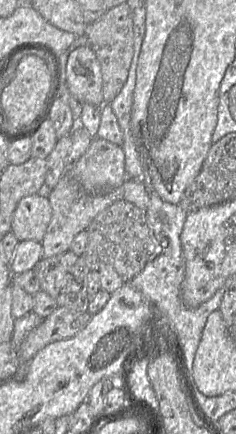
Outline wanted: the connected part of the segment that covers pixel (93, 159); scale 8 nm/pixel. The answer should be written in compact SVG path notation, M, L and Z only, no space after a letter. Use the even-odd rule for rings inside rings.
M94 137L84 155L68 172L86 192L106 194L122 186L127 179L125 153L121 146Z

